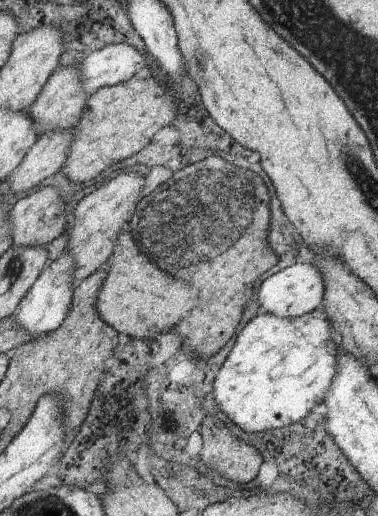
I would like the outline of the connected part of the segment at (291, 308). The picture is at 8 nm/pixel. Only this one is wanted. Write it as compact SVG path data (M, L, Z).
M295 263L279 272L271 274L257 290L261 312L282 318L296 318L323 306L325 282L321 270L314 263Z

